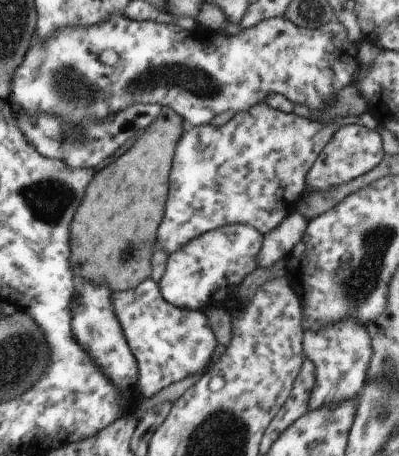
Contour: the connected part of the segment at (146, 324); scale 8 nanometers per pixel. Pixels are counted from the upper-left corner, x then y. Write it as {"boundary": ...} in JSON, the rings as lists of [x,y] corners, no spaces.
{"boundary":[[[148,278],[129,291],[115,291],[111,295],[113,313],[123,329],[131,353],[138,364],[137,394],[151,398],[165,387],[188,375],[201,373],[212,365],[217,347],[215,335],[203,310],[177,308],[163,298],[157,282]]]}

